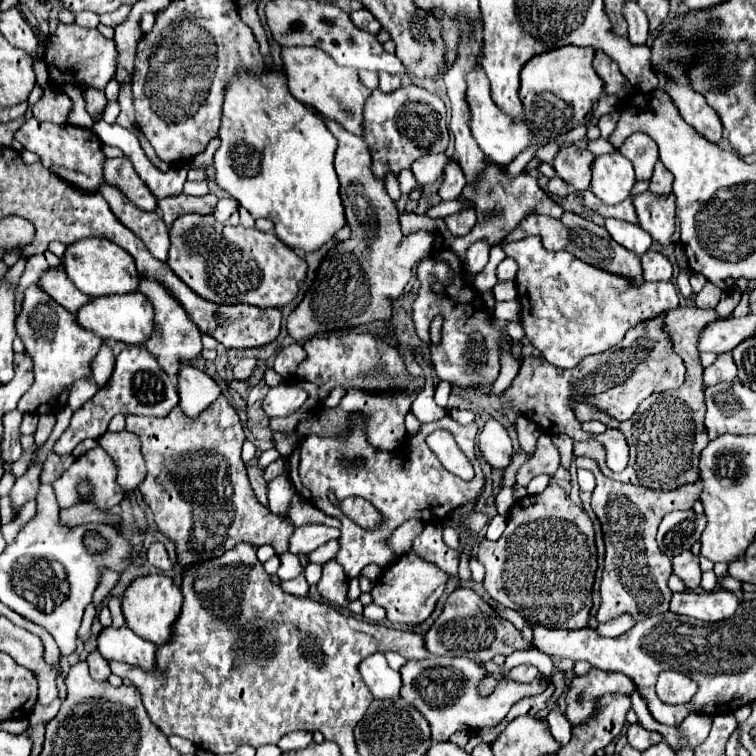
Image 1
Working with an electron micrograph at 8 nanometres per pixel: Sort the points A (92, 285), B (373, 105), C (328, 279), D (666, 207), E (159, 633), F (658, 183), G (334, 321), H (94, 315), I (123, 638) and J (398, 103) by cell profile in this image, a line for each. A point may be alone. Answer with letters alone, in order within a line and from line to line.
A
B J
C G
D
E
F
H
I

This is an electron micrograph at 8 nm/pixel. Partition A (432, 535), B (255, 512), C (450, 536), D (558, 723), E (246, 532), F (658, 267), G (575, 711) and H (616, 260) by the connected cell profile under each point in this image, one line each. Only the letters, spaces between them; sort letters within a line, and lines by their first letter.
A
B E
C
D
F
G
H

